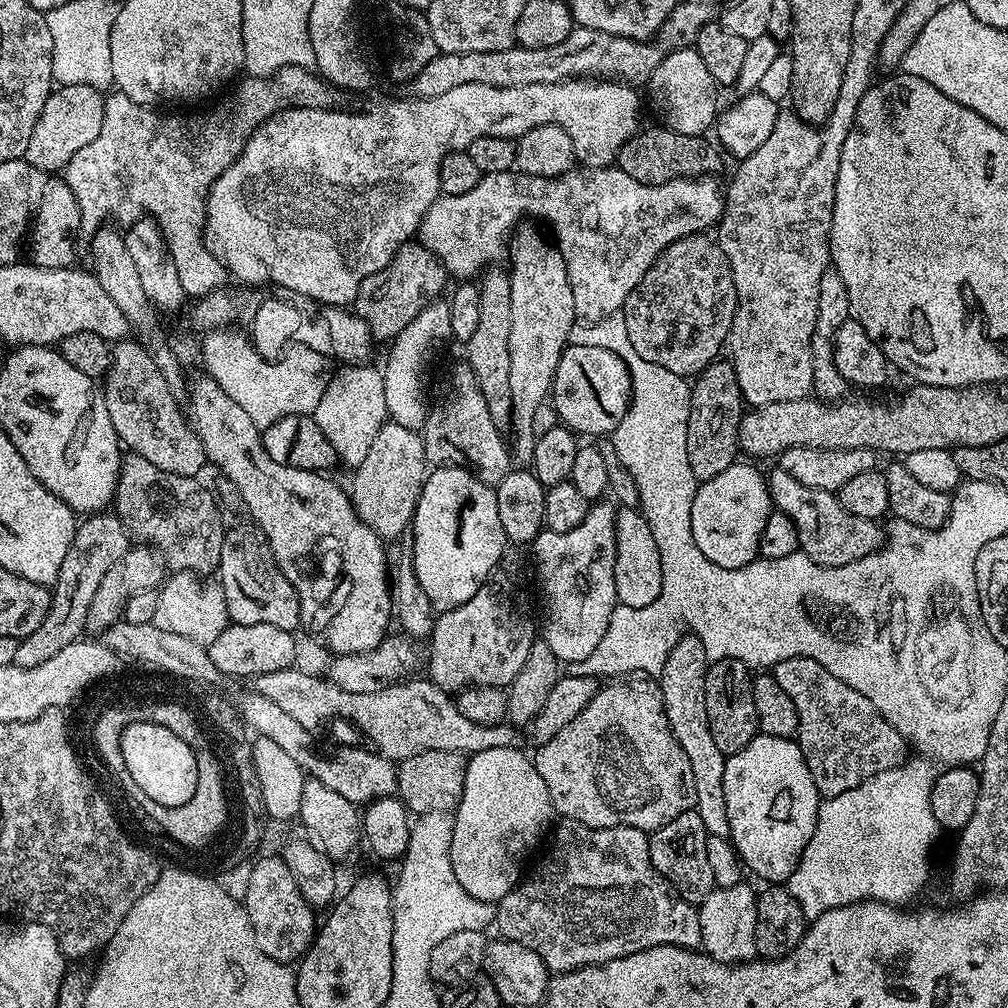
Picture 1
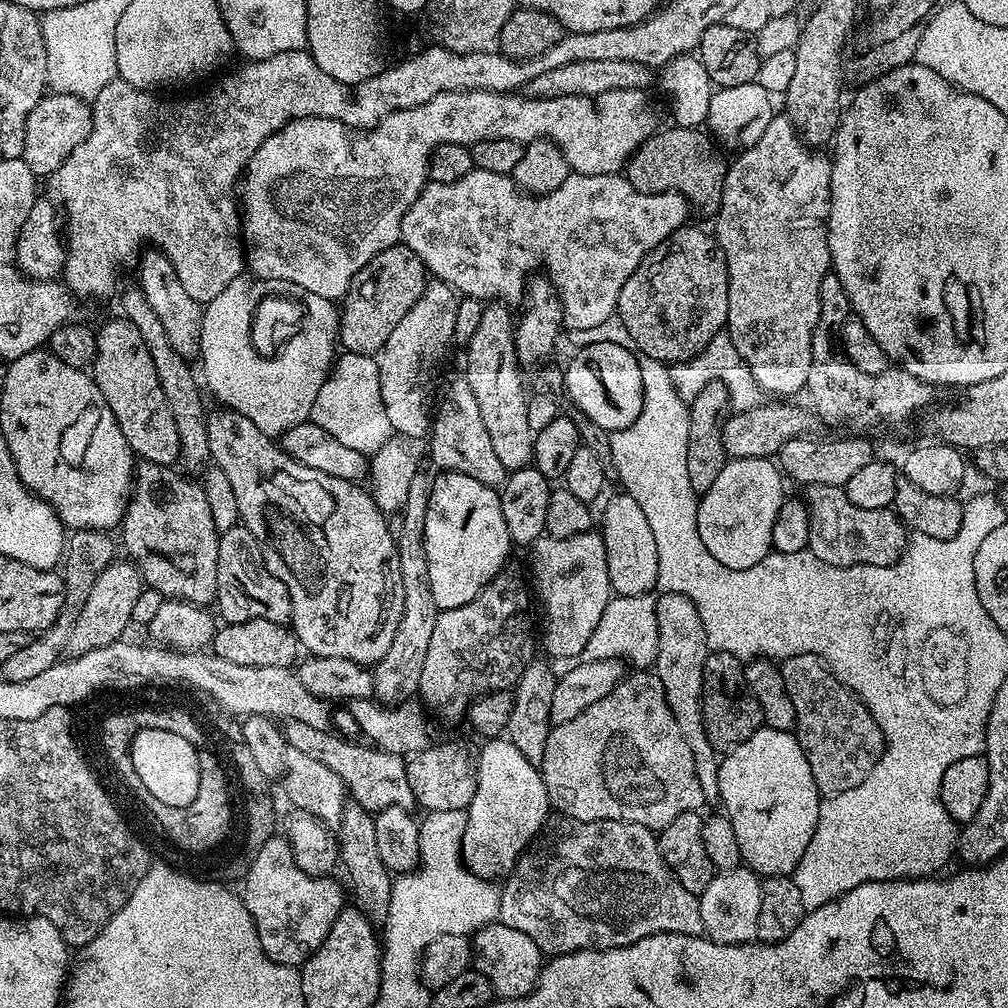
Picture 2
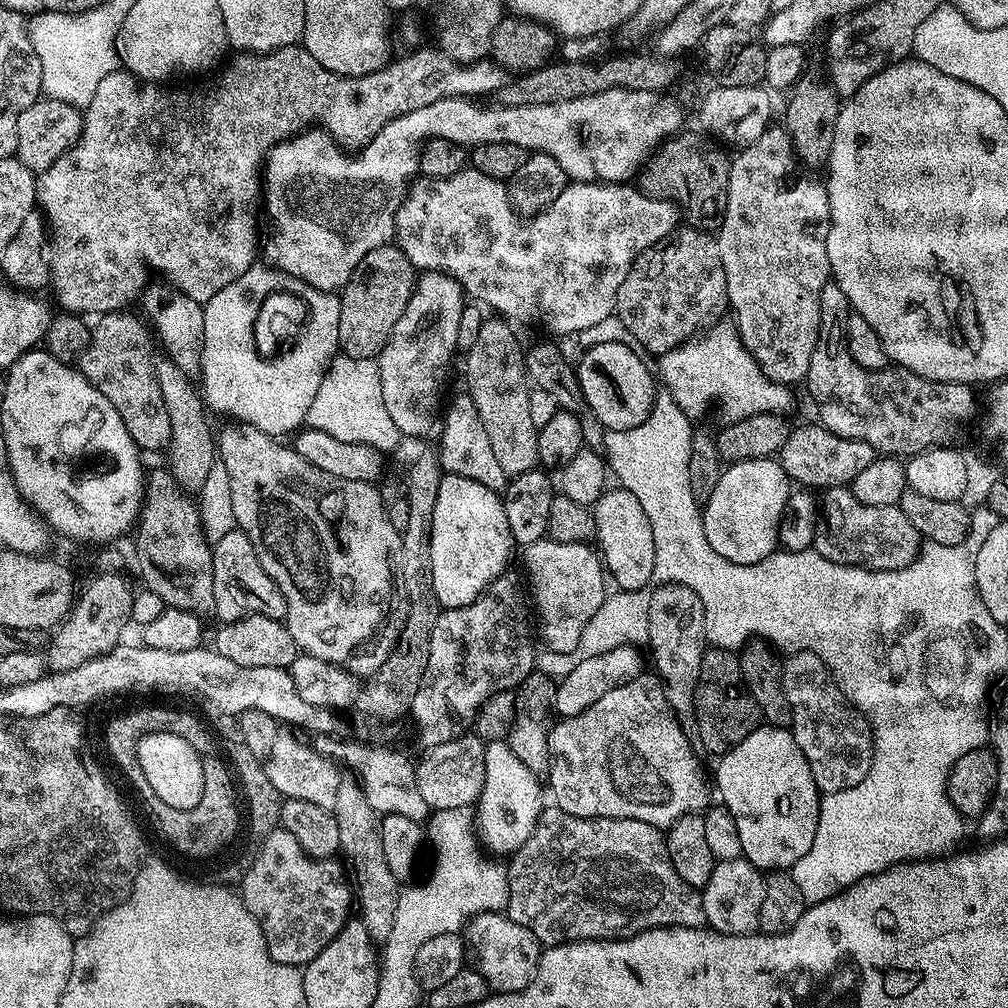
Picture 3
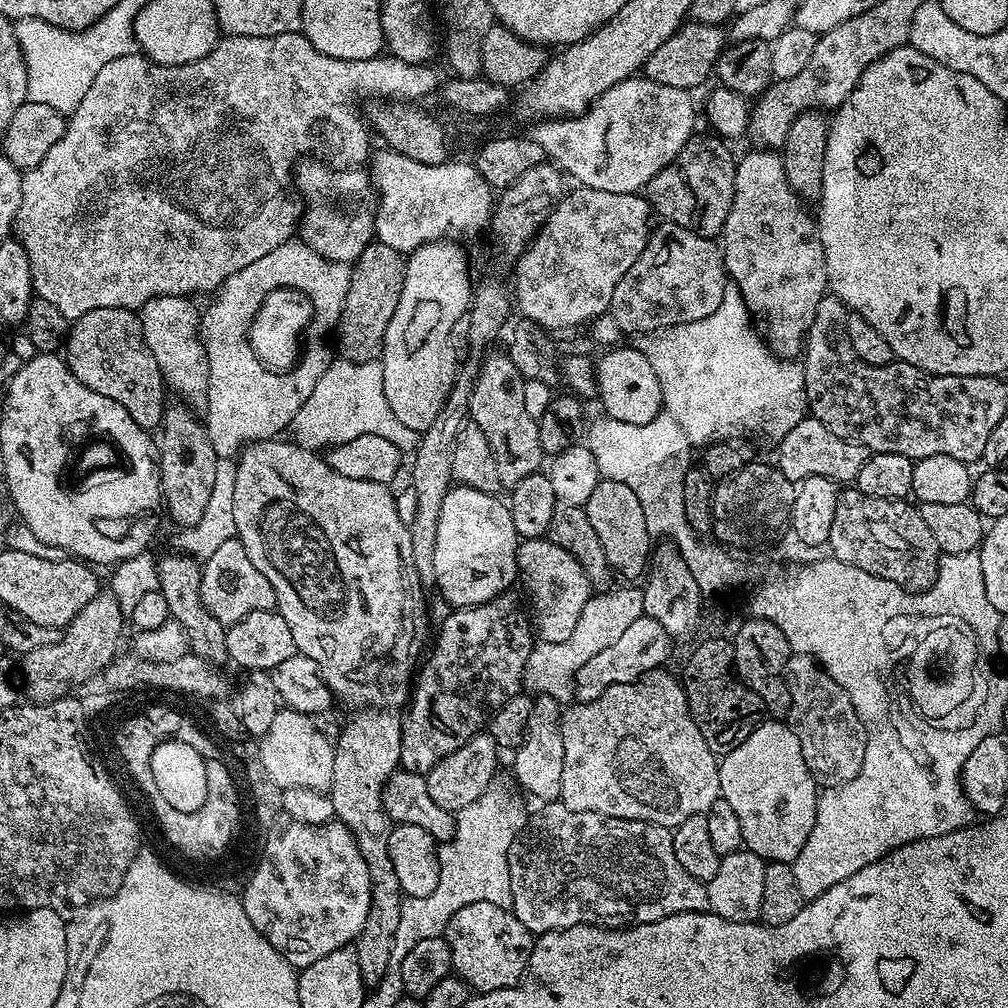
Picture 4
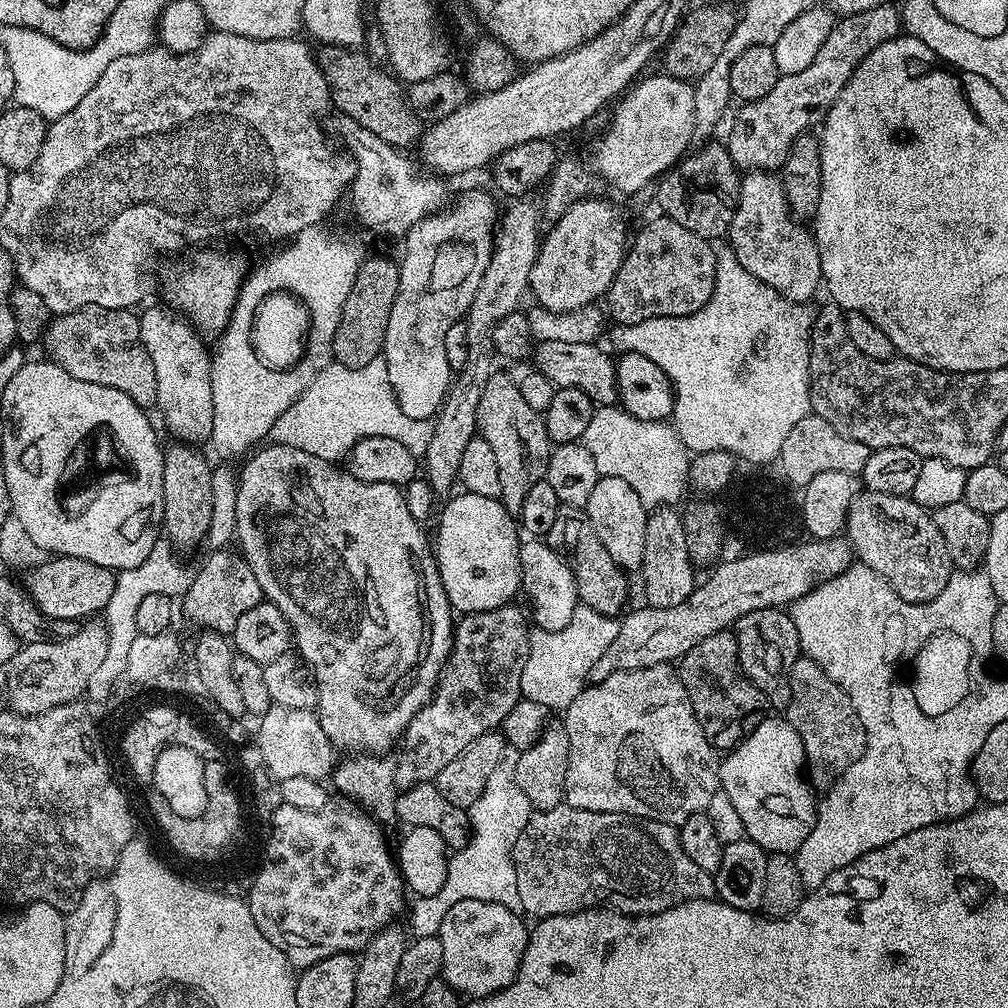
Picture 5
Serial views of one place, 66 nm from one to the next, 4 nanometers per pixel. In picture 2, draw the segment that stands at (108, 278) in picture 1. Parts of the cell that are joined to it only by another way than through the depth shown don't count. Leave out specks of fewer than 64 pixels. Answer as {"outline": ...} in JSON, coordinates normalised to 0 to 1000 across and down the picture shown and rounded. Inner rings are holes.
{"outline":[[[131,284],[118,291],[119,306],[122,316],[127,317],[133,323],[137,323],[137,329],[141,331],[141,337],[145,339],[145,347],[149,347],[149,355],[153,355],[153,367],[157,367],[157,379],[161,379],[161,391],[165,391],[165,399],[169,399],[169,411],[173,411],[173,423],[177,423],[177,435],[179,436],[178,459],[184,465],[198,464],[208,456],[208,438],[206,438],[206,409],[202,405],[202,397],[198,394],[200,381],[190,370],[190,365],[184,354],[179,353],[173,343],[169,343],[169,335],[165,335],[165,325],[161,323],[161,317],[153,308],[149,308],[149,300],[145,300],[143,290],[137,284]]]}

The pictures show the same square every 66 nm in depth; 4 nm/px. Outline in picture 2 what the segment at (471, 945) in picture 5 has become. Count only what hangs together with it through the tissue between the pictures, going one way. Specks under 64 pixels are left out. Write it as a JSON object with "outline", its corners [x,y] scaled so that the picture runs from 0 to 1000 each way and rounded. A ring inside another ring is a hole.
{"outline":[[[489,915],[472,922],[466,936],[471,963],[483,970],[493,989],[511,990],[527,984],[538,959],[538,945],[530,931],[518,927],[518,923],[510,919]]]}

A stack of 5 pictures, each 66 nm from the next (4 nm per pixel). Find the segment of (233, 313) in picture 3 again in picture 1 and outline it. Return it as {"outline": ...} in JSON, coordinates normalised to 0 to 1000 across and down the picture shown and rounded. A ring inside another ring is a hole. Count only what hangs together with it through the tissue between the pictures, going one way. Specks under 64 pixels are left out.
{"outline":[[[221,323],[201,330],[202,342],[198,345],[199,351],[202,352],[201,368],[210,373],[212,379],[216,379],[216,383],[220,383],[220,387],[224,387],[224,391],[228,391],[228,395],[232,395],[232,399],[236,399],[236,403],[240,403],[240,407],[244,407],[244,411],[248,411],[248,415],[253,419],[255,425],[259,427],[267,425],[272,419],[276,419],[276,415],[305,413],[313,410],[315,399],[319,399],[319,391],[327,376],[324,352],[321,354],[313,343],[307,343],[293,347],[292,351],[285,353],[283,360],[267,363],[259,356],[251,355],[251,348],[240,340],[241,328],[229,329],[229,327],[229,324]]]}

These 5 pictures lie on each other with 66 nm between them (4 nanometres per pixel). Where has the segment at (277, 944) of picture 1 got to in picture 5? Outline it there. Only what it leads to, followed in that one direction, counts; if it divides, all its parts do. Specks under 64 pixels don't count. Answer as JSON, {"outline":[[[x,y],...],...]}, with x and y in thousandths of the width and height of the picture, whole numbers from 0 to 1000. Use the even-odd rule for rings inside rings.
{"outline":[[[337,792],[334,795],[334,798],[333,795],[326,796],[323,801],[315,804],[300,804],[296,800],[288,800],[283,797],[272,804],[269,824],[266,827],[265,834],[269,838],[269,844],[266,845],[266,858],[263,858],[262,865],[259,866],[257,876],[254,877],[250,889],[251,904],[254,913],[257,914],[258,921],[261,921],[262,926],[265,926],[265,929],[282,941],[282,948],[294,962],[304,961],[312,954],[319,954],[319,950],[327,950],[331,946],[356,945],[372,931],[373,926],[390,916],[389,909],[395,908],[397,904],[400,906],[403,901],[403,893],[401,897],[401,889],[403,890],[401,870],[398,869],[394,854],[391,852],[390,842],[388,845],[381,838],[381,829],[376,825],[378,822],[366,813],[361,803],[354,800],[350,795],[344,792]]]}

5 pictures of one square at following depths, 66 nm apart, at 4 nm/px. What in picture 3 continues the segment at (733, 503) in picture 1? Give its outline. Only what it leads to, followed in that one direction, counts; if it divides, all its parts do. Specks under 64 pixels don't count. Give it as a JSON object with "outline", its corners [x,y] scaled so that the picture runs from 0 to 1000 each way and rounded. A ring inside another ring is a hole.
{"outline":[[[741,455],[719,463],[695,507],[705,545],[730,561],[747,561],[771,547],[775,514],[785,487],[786,477],[773,455]]]}

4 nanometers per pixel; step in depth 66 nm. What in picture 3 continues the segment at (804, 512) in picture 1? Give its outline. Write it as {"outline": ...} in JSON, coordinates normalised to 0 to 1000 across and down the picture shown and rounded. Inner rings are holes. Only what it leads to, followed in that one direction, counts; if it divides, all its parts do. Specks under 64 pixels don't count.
{"outline":[[[841,482],[820,485],[816,492],[815,522],[811,523],[808,537],[808,547],[815,550],[815,554],[847,563],[865,563],[869,567],[887,567],[908,558],[915,533],[907,526],[907,518],[890,501],[861,502],[851,498]]]}

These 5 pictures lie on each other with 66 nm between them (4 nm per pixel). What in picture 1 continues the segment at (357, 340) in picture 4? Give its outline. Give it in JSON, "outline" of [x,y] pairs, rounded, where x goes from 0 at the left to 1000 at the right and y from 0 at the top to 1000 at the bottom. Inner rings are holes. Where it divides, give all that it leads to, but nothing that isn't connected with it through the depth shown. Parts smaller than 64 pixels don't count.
{"outline":[[[406,240],[397,245],[391,256],[379,268],[367,272],[355,284],[355,292],[351,299],[351,309],[357,313],[369,331],[370,338],[388,338],[415,312],[424,302],[430,301],[433,294],[440,286],[440,281],[445,281],[446,275],[440,268],[440,263],[421,247],[416,240]]]}

